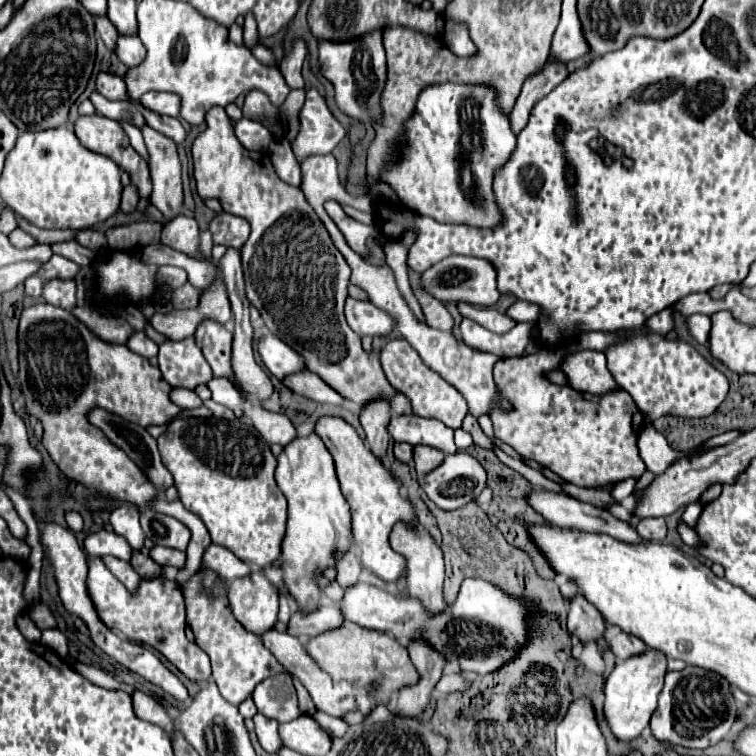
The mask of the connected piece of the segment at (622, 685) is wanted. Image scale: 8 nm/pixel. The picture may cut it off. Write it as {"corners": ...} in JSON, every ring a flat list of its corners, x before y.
{"corners":[[647,647,643,653,623,659,609,673,605,683,605,717,609,729,617,739,633,741,645,731,649,719,657,707,657,695,663,689,663,677,667,673,667,659,661,651]]}

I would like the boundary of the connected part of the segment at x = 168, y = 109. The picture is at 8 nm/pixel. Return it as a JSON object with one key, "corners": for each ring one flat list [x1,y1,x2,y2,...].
{"corners":[[149,91,139,99,147,109,157,111,159,115,173,115,177,117,181,111,181,97,177,93,159,93]]}

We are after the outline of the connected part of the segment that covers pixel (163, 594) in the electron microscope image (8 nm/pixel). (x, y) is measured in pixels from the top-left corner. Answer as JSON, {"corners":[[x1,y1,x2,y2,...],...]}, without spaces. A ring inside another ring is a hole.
{"corners":[[133,549,131,555,131,567,139,573,143,581,143,589,137,597,133,597,117,579,115,575,105,567,101,557,93,557,89,561,89,573,87,573,87,591,91,595,93,607,99,613,99,619,113,631,119,633,131,641,141,641,157,649,163,657,167,657,173,665,179,667,179,671,189,677,191,681,207,681,211,677,211,665,207,659,207,653,199,649,195,641,191,641,185,633,187,625,187,609,183,601,181,587,175,581,169,581,161,575,161,565,157,565,149,555,141,553,139,549]]}

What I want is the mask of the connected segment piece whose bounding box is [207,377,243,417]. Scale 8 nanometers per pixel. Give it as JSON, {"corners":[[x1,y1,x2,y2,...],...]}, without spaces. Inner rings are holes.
{"corners":[[213,377,211,381,207,381,207,387,213,393,213,401,233,409,237,417,243,415,243,401,239,399,239,391,235,391,233,383,229,383,225,377]]}

